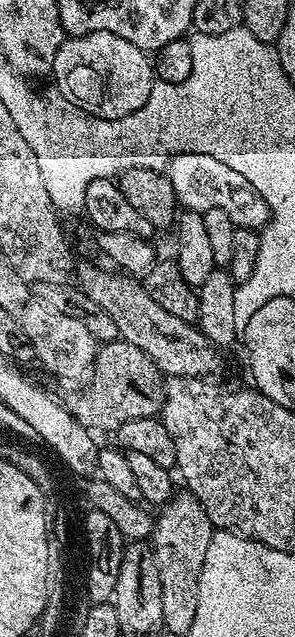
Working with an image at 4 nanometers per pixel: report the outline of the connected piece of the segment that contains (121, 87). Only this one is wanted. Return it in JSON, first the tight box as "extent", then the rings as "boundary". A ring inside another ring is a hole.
{"extent":[51,32,155,118],"boundary":[[[91,32],[78,38],[66,37],[58,45],[57,54],[53,58],[51,78],[57,81],[56,93],[62,94],[68,102],[75,103],[86,114],[92,114],[94,118],[122,118],[131,116],[131,112],[141,110],[143,104],[147,104],[155,81],[155,66],[150,55],[135,48],[135,44],[111,32]]]}

